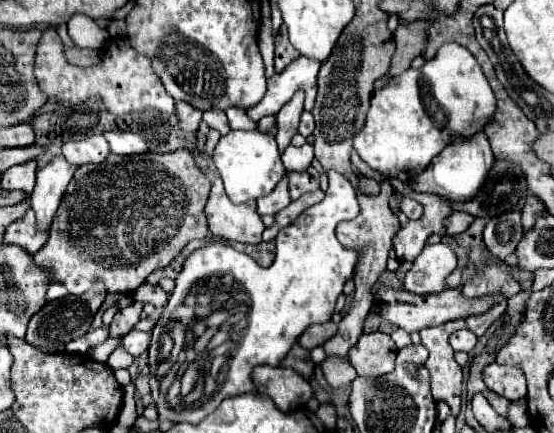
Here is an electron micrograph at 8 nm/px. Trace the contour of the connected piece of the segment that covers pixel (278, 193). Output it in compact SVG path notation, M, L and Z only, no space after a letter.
M286 176L276 184L276 188L272 190L272 194L264 196L264 198L258 198L258 214L264 216L264 214L276 214L280 212L282 208L286 208L290 204L290 194L288 194L288 180Z

